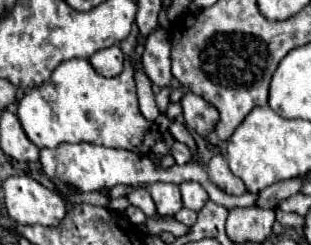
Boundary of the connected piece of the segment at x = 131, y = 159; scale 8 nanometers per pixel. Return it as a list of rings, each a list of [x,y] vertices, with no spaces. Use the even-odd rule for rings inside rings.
[[[78,142],[78,144],[62,144],[54,150],[50,148],[42,148],[40,152],[40,164],[42,170],[52,178],[52,180],[60,180],[60,182],[68,182],[72,186],[78,186],[82,192],[90,192],[90,190],[104,190],[104,188],[112,188],[116,184],[126,184],[126,186],[144,186],[144,184],[154,184],[154,182],[172,182],[172,184],[182,184],[182,182],[198,182],[202,184],[202,188],[208,192],[210,200],[216,204],[222,204],[224,208],[232,210],[232,208],[244,208],[244,206],[254,206],[256,202],[256,194],[242,194],[242,196],[230,196],[226,192],[222,192],[218,186],[214,186],[206,174],[206,170],[202,166],[198,166],[196,162],[188,162],[184,166],[174,164],[172,168],[158,168],[150,162],[150,158],[146,156],[138,156],[130,150],[116,150],[116,148],[106,148],[106,146],[98,146],[98,144],[90,144],[90,142]]]

